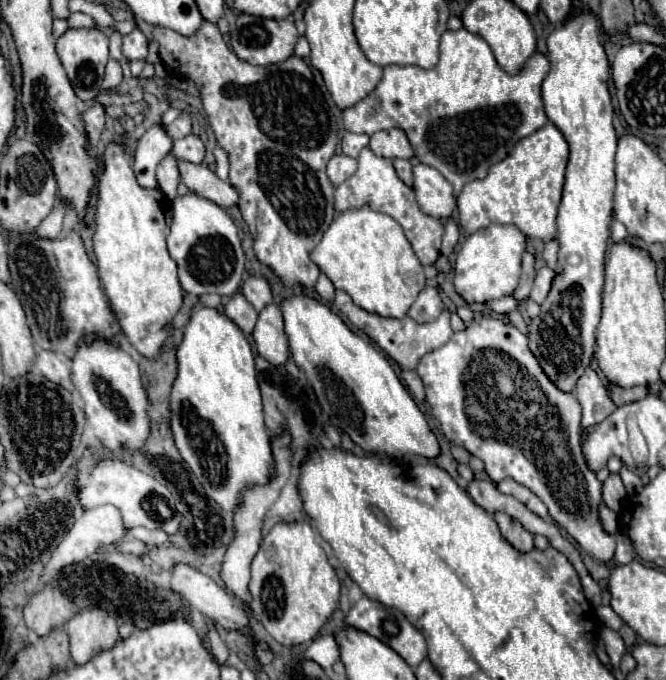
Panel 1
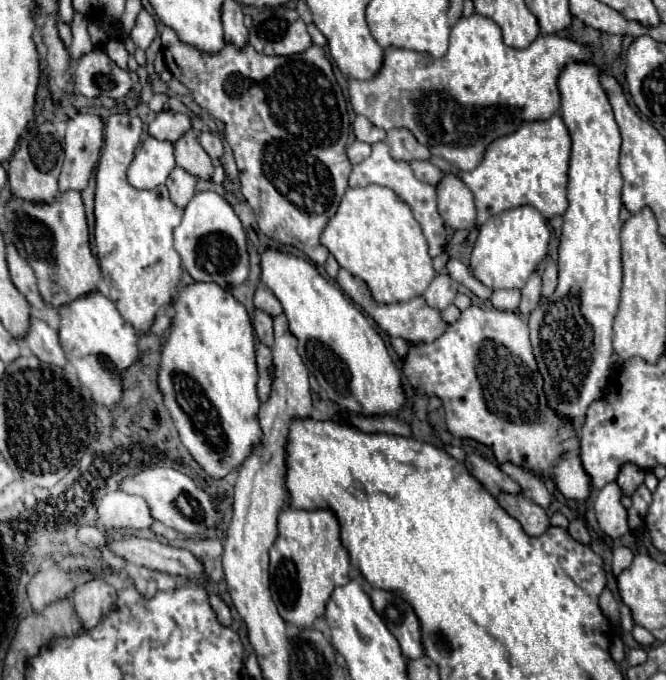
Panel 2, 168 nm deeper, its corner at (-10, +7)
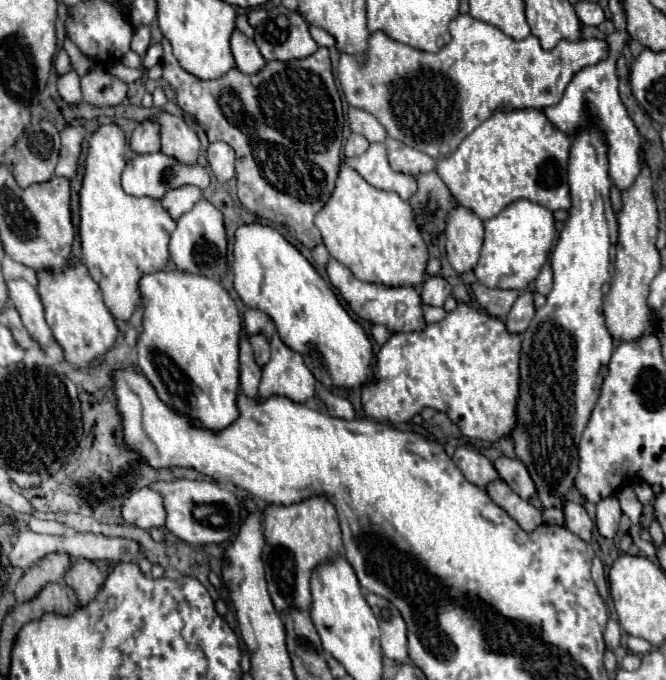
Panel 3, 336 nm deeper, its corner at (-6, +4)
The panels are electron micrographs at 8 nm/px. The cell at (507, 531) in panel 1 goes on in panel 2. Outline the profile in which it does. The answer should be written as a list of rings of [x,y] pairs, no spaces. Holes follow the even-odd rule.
[[[500,493],[498,495],[498,503],[508,511],[508,515],[512,515],[514,519],[520,521],[522,529],[528,535],[542,535],[548,527],[550,527],[550,519],[546,515],[546,511],[532,503],[530,499],[526,499],[522,493]]]

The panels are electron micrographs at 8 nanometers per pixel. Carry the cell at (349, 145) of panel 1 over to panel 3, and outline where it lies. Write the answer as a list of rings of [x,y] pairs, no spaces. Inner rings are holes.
[[[350,108],[348,118],[350,118],[350,130],[352,132],[362,134],[368,142],[384,142],[386,130],[382,128],[382,124],[372,114],[358,110],[358,108]]]

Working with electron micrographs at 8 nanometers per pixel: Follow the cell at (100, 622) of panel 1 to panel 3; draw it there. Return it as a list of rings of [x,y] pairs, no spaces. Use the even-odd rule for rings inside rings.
[[[88,560],[74,562],[64,576],[64,582],[76,592],[80,606],[96,598],[96,594],[104,586],[104,580],[106,580],[106,574],[94,562],[88,562]]]

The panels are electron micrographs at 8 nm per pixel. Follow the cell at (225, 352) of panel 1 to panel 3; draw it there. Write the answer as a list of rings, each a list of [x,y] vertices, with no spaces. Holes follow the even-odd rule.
[[[164,270],[156,272],[156,274],[146,274],[140,280],[140,294],[142,294],[142,302],[144,302],[144,330],[142,330],[142,334],[138,338],[138,344],[136,344],[140,372],[150,380],[156,394],[160,396],[160,400],[166,406],[170,406],[174,412],[178,412],[180,416],[188,416],[192,426],[206,428],[206,430],[212,430],[212,432],[220,432],[220,430],[228,428],[240,416],[236,400],[238,400],[238,392],[240,392],[240,360],[238,360],[238,352],[240,352],[242,320],[240,320],[240,314],[238,314],[238,308],[236,308],[234,300],[230,298],[230,294],[222,288],[222,284],[216,278],[206,278],[206,276],[186,274],[186,272],[164,272]]]

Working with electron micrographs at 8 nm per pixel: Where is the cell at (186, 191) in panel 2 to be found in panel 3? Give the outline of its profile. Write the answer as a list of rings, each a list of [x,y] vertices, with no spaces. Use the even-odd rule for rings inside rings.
[[[184,186],[174,188],[172,192],[166,192],[162,198],[162,206],[168,210],[168,214],[178,220],[184,212],[188,212],[198,200],[202,198],[202,190],[196,186]]]

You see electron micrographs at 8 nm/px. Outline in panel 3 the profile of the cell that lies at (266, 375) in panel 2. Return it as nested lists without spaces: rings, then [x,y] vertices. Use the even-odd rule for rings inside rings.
[[[248,340],[240,342],[240,388],[248,398],[256,398],[262,368],[256,364]]]

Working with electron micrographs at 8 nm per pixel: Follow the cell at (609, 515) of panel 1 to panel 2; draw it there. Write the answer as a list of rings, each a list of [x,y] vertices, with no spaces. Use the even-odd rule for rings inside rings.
[[[612,483],[612,485],[606,485],[596,495],[596,503],[594,503],[600,531],[612,539],[618,539],[630,531],[628,529],[628,513],[622,507],[620,497],[622,497],[620,487],[616,483]]]

